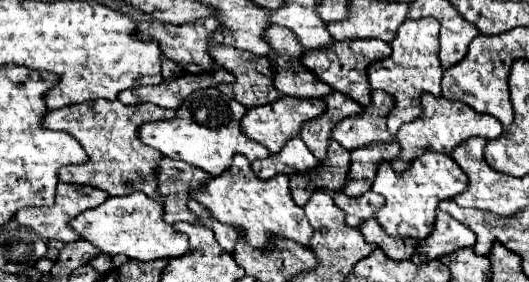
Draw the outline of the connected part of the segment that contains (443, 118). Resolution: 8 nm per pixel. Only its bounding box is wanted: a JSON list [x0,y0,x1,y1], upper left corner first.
[391,94,503,172]

